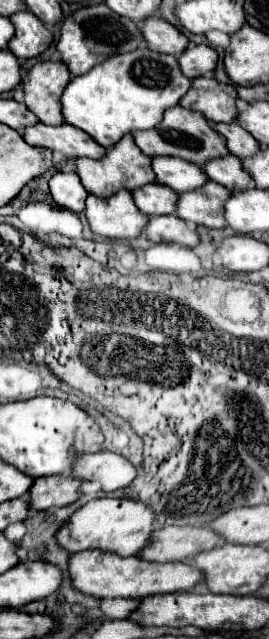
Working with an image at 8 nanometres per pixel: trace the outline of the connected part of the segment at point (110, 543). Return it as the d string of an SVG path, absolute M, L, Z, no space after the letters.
M112 497L92 499L68 519L68 523L58 531L56 539L70 553L100 549L100 551L116 551L118 555L130 557L138 555L150 543L154 521L156 515L146 503L134 499L112 499Z

